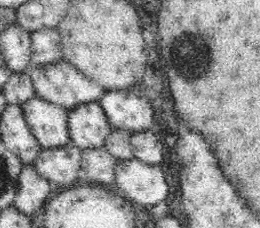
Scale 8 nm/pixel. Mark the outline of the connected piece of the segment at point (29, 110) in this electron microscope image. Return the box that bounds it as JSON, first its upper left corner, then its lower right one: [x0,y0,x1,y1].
[22,96,71,148]

